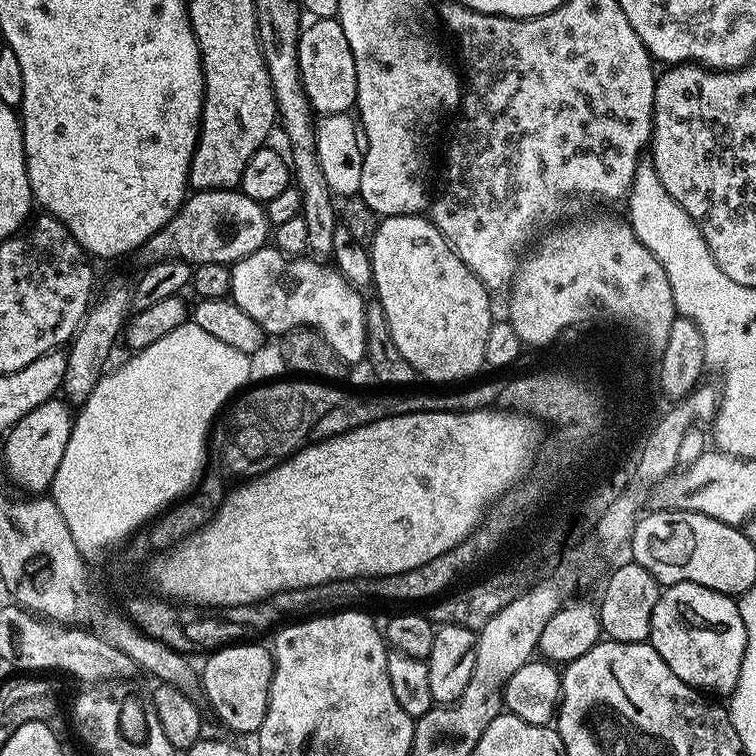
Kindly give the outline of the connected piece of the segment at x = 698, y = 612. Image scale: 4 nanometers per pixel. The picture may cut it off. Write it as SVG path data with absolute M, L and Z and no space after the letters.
M690 582L669 584L661 591L652 611L650 643L656 647L658 654L662 654L666 666L670 666L670 670L674 670L674 674L678 674L678 678L682 678L682 682L686 682L691 688L707 690L709 693L724 692L724 694L731 694L736 689L748 641L744 625L746 616L745 613L740 613L736 603L737 601L731 596Z

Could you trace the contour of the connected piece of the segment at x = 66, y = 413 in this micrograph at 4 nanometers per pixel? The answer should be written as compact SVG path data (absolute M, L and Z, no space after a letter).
M53 398L51 400L46 400L42 402L41 405L38 405L36 409L31 409L29 413L27 413L24 417L22 417L15 425L13 425L10 431L7 433L8 441L4 444L4 460L8 463L8 468L12 471L12 476L17 480L20 484L28 484L28 492L32 494L40 494L45 490L51 489L53 487L54 481L56 479L56 471L58 470L58 466L62 462L62 454L66 454L66 442L70 442L70 434L72 433L72 426L74 423L74 412L73 409L68 409L70 406L69 401L67 399L62 398Z

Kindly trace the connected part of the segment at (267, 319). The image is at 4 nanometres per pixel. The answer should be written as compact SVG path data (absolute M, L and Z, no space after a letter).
M267 247L260 248L231 265L230 298L241 310L250 314L265 333L292 332L307 326L316 329L325 340L335 342L348 332L346 325L352 317L366 316L366 308L360 301L361 293L351 287L335 267L323 268L312 260L296 258L288 268L288 276L292 280L268 280L268 251Z

